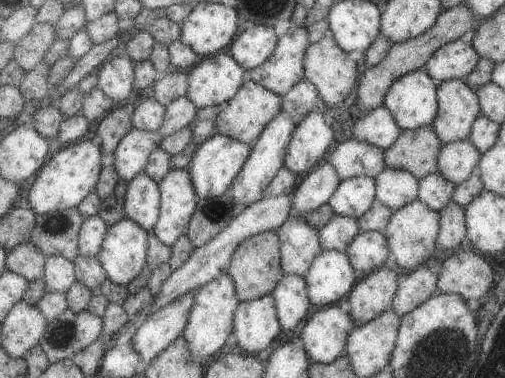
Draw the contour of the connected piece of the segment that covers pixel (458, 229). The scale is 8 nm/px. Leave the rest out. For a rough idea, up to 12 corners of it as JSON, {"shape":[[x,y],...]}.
{"shape":[[449,202],[438,215],[436,249],[459,249],[463,208]]}

